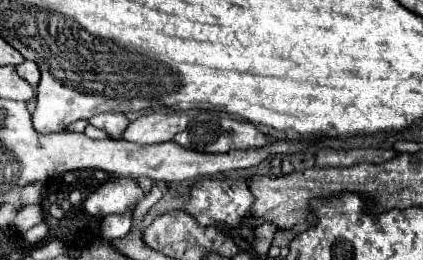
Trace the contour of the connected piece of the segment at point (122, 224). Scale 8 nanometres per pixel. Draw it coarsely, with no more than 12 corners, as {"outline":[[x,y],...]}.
{"outline":[[112,214],[102,222],[106,240],[124,238],[132,228],[130,214]]}

